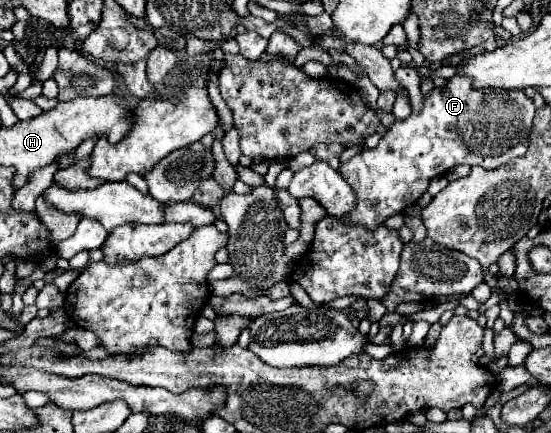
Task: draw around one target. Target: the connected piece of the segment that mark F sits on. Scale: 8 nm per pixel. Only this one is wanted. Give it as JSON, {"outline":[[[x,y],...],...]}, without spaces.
{"outline":[[[455,75],[453,79],[445,81],[443,87],[435,87],[429,95],[423,97],[423,107],[419,113],[411,113],[403,121],[397,119],[381,137],[375,149],[363,149],[339,167],[339,173],[357,195],[357,207],[341,221],[361,223],[369,229],[375,229],[385,219],[389,219],[389,215],[403,213],[407,207],[415,205],[417,199],[425,193],[429,181],[437,175],[443,175],[455,165],[467,163],[471,167],[481,165],[483,169],[497,169],[517,157],[523,157],[529,143],[533,115],[535,105],[525,95],[525,91],[479,91],[471,87],[471,79]]]}

